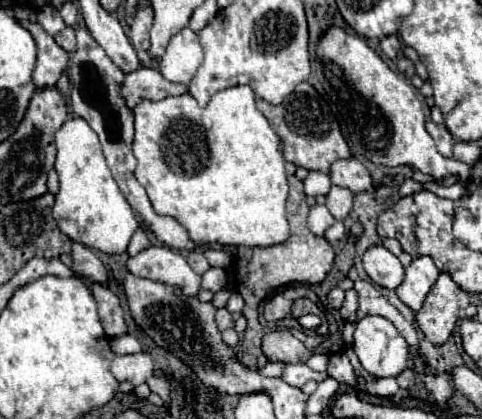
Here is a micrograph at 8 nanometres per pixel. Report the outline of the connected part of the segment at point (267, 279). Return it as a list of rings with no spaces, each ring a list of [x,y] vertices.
[[[293,175],[289,177],[289,203],[287,203],[287,219],[291,225],[291,237],[285,243],[273,245],[273,247],[239,247],[235,255],[235,261],[233,261],[233,271],[235,271],[235,281],[237,281],[235,289],[245,299],[243,315],[247,317],[247,329],[239,343],[239,355],[241,355],[243,365],[253,371],[257,369],[257,357],[261,355],[261,337],[265,333],[265,329],[261,327],[257,319],[257,313],[259,313],[257,309],[259,309],[259,303],[265,299],[265,295],[289,283],[317,285],[325,279],[325,275],[329,273],[333,265],[335,253],[331,245],[325,241],[325,237],[319,237],[309,231],[307,213],[309,213],[309,205],[305,201],[303,183]]]

